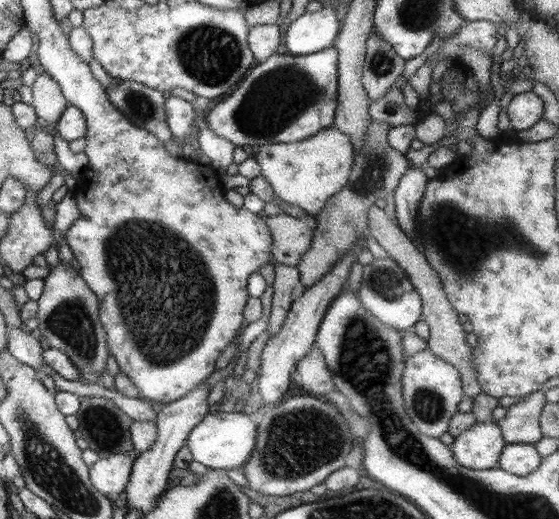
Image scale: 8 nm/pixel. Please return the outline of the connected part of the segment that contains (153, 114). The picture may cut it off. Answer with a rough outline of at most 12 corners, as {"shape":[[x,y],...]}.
{"shape":[[122,79],[105,92],[134,127],[171,138],[162,92]]}

